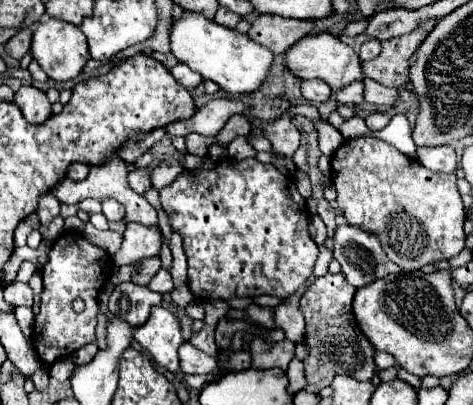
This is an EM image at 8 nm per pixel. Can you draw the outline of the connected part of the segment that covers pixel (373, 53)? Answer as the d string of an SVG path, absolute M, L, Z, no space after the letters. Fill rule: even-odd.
M368 40L360 48L360 60L370 60L380 54L380 42L378 40Z

